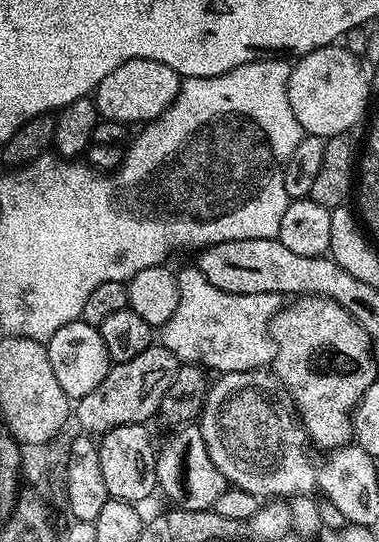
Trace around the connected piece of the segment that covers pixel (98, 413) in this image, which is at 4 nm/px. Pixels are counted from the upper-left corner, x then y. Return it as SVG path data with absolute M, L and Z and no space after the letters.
M160 343L149 345L136 355L136 359L111 364L108 375L104 375L104 383L100 383L96 391L77 398L76 421L78 417L79 423L86 428L83 430L90 435L107 433L112 427L149 422L149 417L157 414L160 399L164 399L179 364L178 357Z

